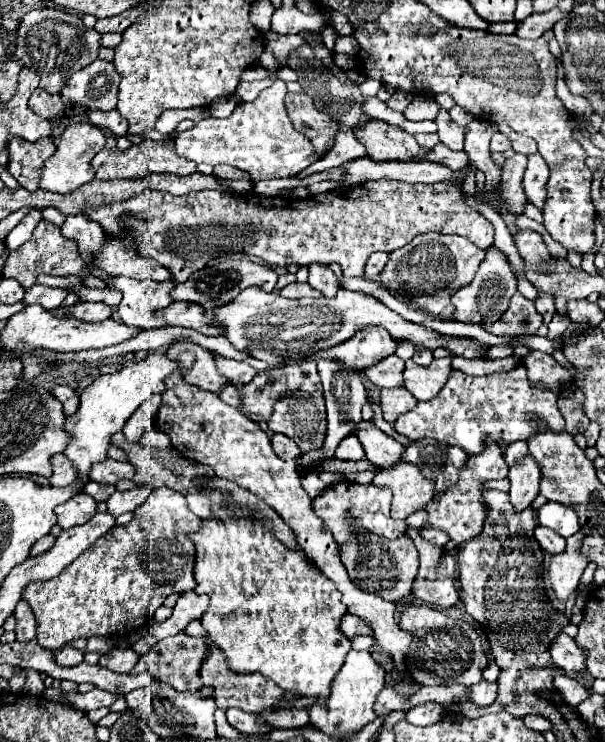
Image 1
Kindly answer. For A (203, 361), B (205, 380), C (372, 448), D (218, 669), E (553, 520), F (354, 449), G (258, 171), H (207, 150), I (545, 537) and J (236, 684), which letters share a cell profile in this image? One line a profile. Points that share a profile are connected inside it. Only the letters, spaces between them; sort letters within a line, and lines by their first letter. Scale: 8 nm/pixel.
A B
C
D J
E
F
G H
I

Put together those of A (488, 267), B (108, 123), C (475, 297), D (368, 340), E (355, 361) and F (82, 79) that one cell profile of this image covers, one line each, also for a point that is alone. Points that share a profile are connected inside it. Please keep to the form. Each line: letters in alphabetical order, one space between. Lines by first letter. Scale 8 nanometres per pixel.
A C
B
D E
F

